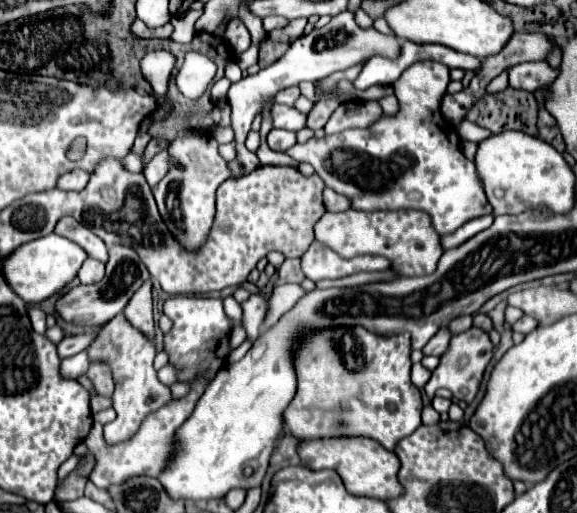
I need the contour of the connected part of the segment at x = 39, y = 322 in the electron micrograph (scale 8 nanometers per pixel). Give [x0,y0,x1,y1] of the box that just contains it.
[29,308,45,334]

